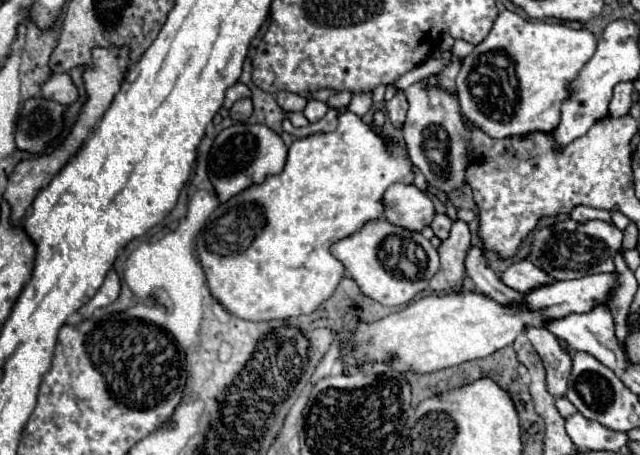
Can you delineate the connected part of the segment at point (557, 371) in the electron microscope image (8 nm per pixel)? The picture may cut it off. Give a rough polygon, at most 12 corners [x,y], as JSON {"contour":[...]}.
{"contour":[[547,328],[525,330],[553,396],[567,392],[571,352]]}

